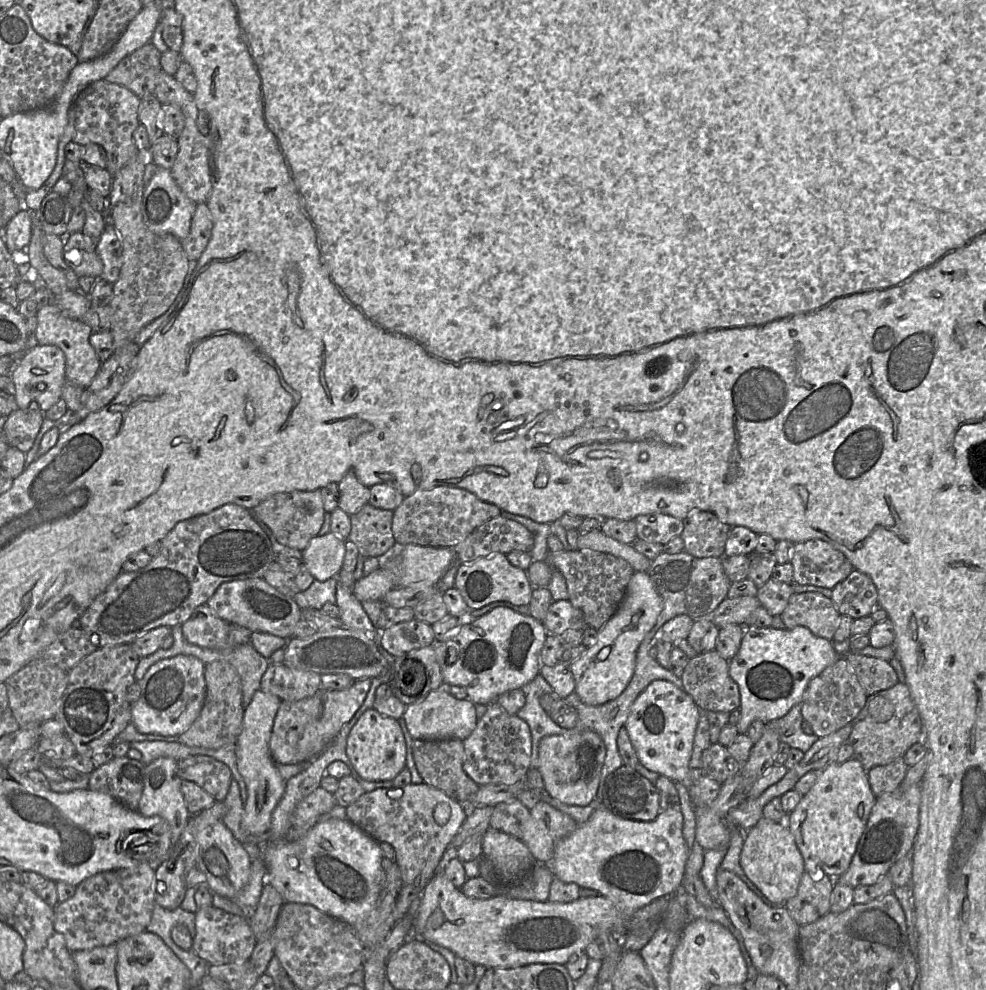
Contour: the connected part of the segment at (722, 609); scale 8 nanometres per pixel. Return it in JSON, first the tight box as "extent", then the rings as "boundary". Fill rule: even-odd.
{"extent":[700,596,761,627],"boundary":[[[756,596],[738,597],[734,599],[726,598],[706,618],[700,619],[708,619],[717,627],[726,625],[739,625],[744,627],[746,619],[760,606],[761,604]]]}

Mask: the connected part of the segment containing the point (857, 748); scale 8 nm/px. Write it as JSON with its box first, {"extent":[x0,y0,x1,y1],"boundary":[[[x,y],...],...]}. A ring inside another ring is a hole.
{"extent":[848,683,923,771],"boundary":[[[905,683],[879,691],[867,697],[866,703],[852,722],[852,732],[848,738],[854,749],[854,757],[866,771],[880,765],[887,765],[898,758],[919,741],[923,724],[918,709]]]}

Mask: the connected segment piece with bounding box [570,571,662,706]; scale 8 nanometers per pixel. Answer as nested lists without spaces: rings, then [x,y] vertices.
[[[635,571],[618,610],[598,630],[596,643],[570,665],[575,679],[574,692],[583,703],[590,706],[603,705],[621,695],[634,674],[638,647],[655,626],[661,611],[662,599],[649,574]]]

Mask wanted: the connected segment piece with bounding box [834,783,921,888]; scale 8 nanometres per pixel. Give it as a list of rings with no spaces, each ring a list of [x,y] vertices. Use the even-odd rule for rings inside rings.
[[[920,783],[908,789],[897,788],[877,797],[866,828],[858,842],[856,852],[847,871],[834,879],[852,888],[874,884],[900,858],[911,854],[919,828]]]

